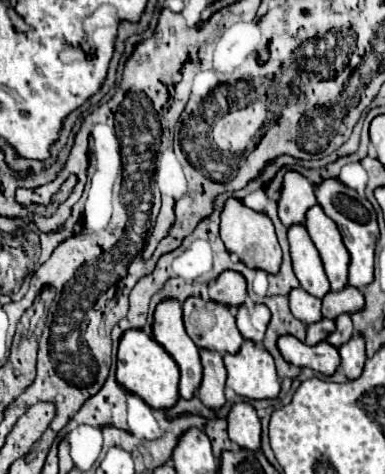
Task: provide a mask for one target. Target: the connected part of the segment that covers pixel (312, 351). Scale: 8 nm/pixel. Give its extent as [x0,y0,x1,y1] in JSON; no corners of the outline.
[277,336,341,376]

